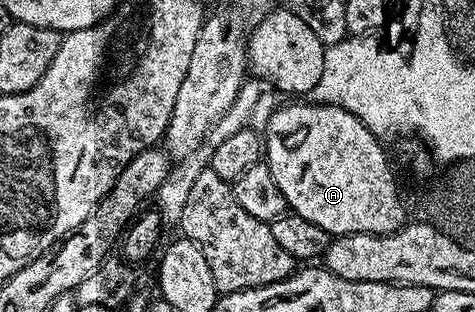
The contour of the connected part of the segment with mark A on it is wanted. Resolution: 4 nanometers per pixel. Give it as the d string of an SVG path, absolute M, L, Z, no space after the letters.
M282 103L263 129L263 160L271 177L282 191L288 207L307 222L323 226L330 237L351 236L354 232L394 232L406 223L407 213L397 197L393 165L389 163L382 142L355 114L339 104Z

